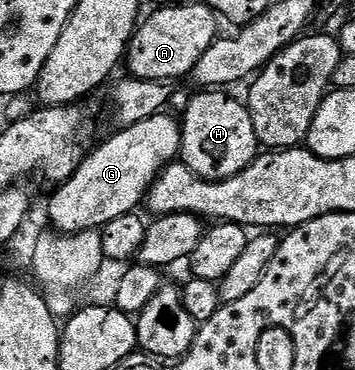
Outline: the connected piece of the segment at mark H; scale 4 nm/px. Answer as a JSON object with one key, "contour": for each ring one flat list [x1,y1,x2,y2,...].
{"contour":[[202,90,190,100,190,105,186,108,186,113,180,116,180,127,182,129,182,150,180,153,181,163,197,174,202,180,227,180,240,170,244,170,254,161,254,157,259,155,260,145,256,138,256,130,252,126,250,109,245,103,233,100,222,90]]}

